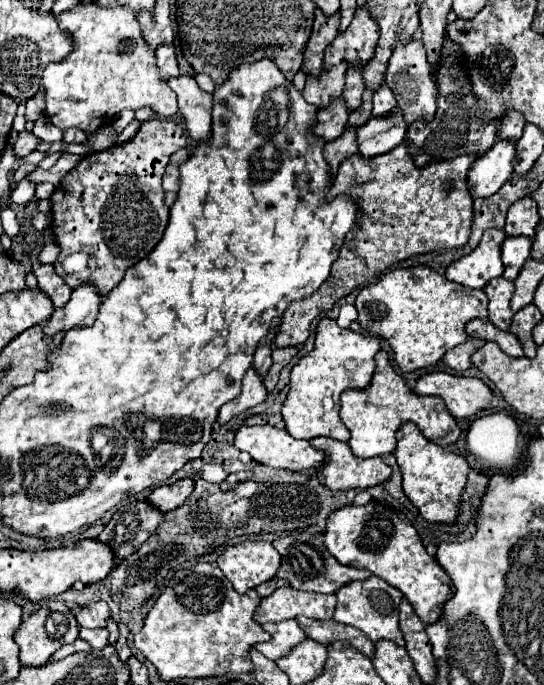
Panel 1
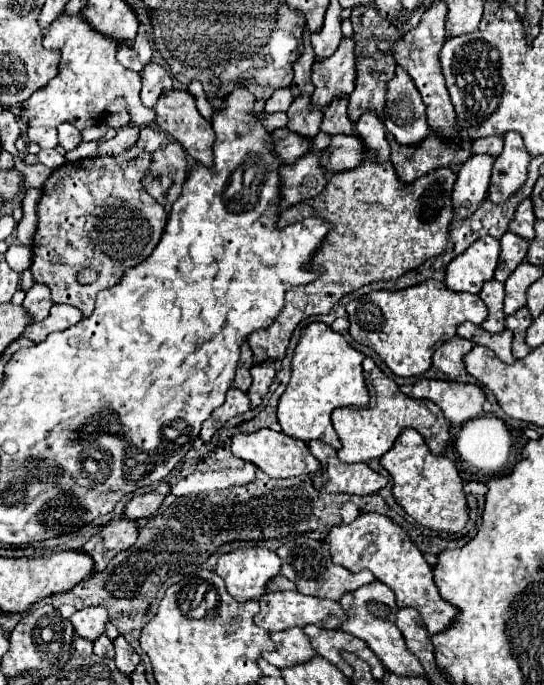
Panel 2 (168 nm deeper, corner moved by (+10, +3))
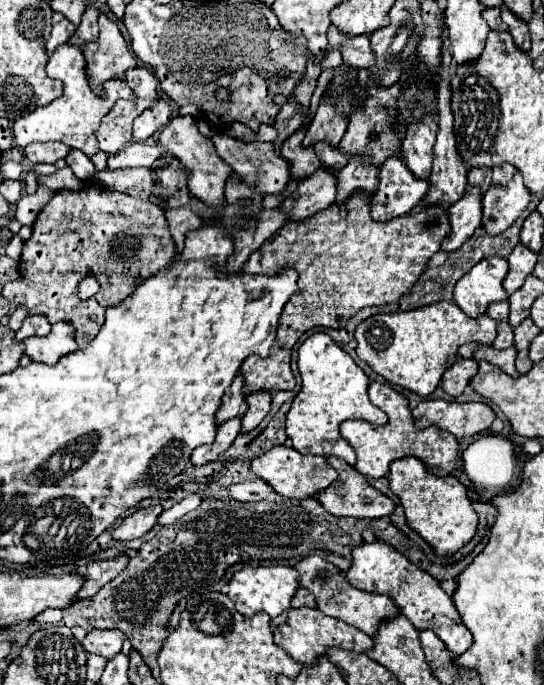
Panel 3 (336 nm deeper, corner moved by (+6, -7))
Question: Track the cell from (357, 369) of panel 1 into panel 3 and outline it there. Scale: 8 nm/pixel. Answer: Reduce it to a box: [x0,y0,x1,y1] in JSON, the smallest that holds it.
[286,333,388,465]

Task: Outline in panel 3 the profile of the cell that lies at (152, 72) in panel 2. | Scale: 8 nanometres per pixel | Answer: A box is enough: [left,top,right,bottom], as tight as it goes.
[134,97,172,141]

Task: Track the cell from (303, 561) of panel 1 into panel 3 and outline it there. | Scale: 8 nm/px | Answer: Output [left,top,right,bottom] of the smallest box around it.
[294,555,398,635]

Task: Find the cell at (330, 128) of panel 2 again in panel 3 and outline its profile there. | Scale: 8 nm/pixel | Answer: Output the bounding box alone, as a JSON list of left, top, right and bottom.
[314,143,348,171]

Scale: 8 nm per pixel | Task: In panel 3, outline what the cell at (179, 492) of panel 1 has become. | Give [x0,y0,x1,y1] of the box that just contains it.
[112,505,162,541]

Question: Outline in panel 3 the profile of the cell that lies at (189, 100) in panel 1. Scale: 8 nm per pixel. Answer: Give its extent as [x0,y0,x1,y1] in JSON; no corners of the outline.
[158,115,232,207]

